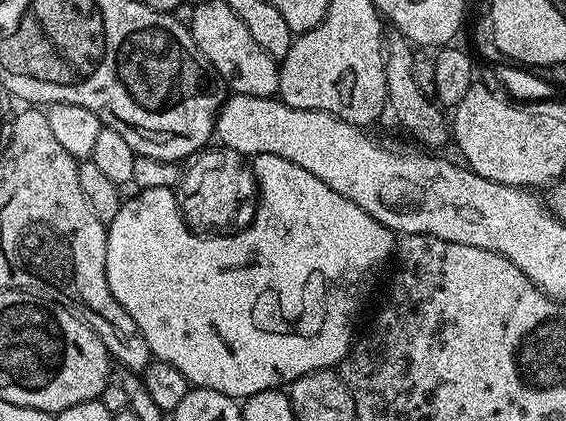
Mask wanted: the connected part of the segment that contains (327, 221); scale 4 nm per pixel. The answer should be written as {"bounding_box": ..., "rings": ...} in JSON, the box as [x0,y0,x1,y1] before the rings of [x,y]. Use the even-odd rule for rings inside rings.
{"bounding_box":[106,153,394,399],"rings":[[[265,153],[251,158],[250,164],[252,172],[256,175],[258,200],[252,224],[242,230],[229,231],[223,235],[201,235],[189,229],[184,216],[176,206],[175,192],[166,187],[150,187],[133,192],[133,197],[129,201],[127,198],[121,204],[118,215],[114,215],[114,219],[106,225],[106,279],[110,283],[110,291],[114,291],[114,299],[118,299],[122,307],[126,307],[130,319],[138,323],[138,331],[142,331],[153,358],[178,367],[178,371],[186,375],[189,386],[222,391],[222,395],[230,395],[237,399],[249,397],[258,391],[279,389],[302,375],[319,369],[335,370],[352,351],[352,328],[356,325],[356,316],[360,313],[360,304],[364,301],[364,292],[367,291],[372,276],[387,261],[389,264],[394,253],[392,230],[378,223],[378,219],[374,219],[366,211],[362,211],[358,203],[350,203],[350,199],[338,195],[338,191],[326,187],[326,183],[322,183],[318,175],[310,175],[306,167],[298,167],[298,163],[290,163],[290,159],[282,155]]]}

